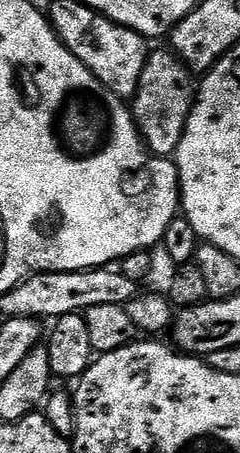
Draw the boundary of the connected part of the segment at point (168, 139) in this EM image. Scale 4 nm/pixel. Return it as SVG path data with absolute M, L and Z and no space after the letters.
M152 50L148 54L145 69L141 69L141 81L129 103L139 134L143 136L147 150L156 157L174 156L181 145L193 102L192 72L188 71L174 50L166 50Z

